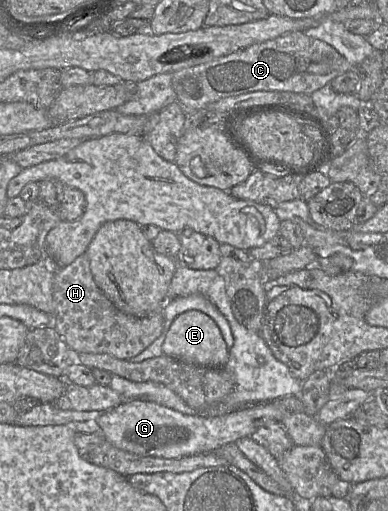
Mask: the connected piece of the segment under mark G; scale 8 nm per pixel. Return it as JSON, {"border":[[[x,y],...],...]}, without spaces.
{"border":[[[124,400],[121,404],[118,406],[103,412],[100,414],[98,418],[98,425],[99,429],[105,439],[110,442],[113,446],[115,446],[118,449],[131,452],[134,454],[138,454],[141,456],[153,456],[153,457],[161,457],[161,458],[181,458],[184,456],[190,456],[190,455],[196,455],[196,454],[201,454],[201,453],[206,453],[206,452],[211,452],[225,444],[235,442],[240,438],[243,437],[250,437],[259,427],[263,426],[267,422],[282,422],[287,416],[289,416],[292,413],[299,413],[299,412],[291,412],[287,408],[285,408],[283,405],[281,405],[278,401],[274,400],[271,402],[266,402],[266,403],[258,403],[255,405],[247,405],[245,407],[239,408],[236,411],[233,411],[227,415],[223,416],[201,416],[201,415],[186,415],[181,412],[178,412],[174,409],[162,406],[156,402],[152,401],[146,401],[146,400]]]}

